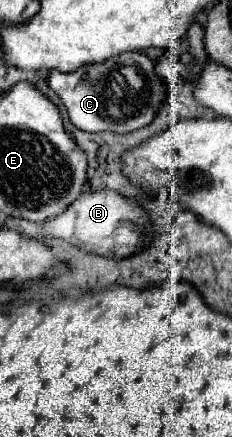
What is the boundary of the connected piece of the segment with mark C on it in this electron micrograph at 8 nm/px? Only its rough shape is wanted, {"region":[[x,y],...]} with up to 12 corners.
{"region":[[142,52],[50,88],[84,132],[134,132],[166,102],[166,78]]}

